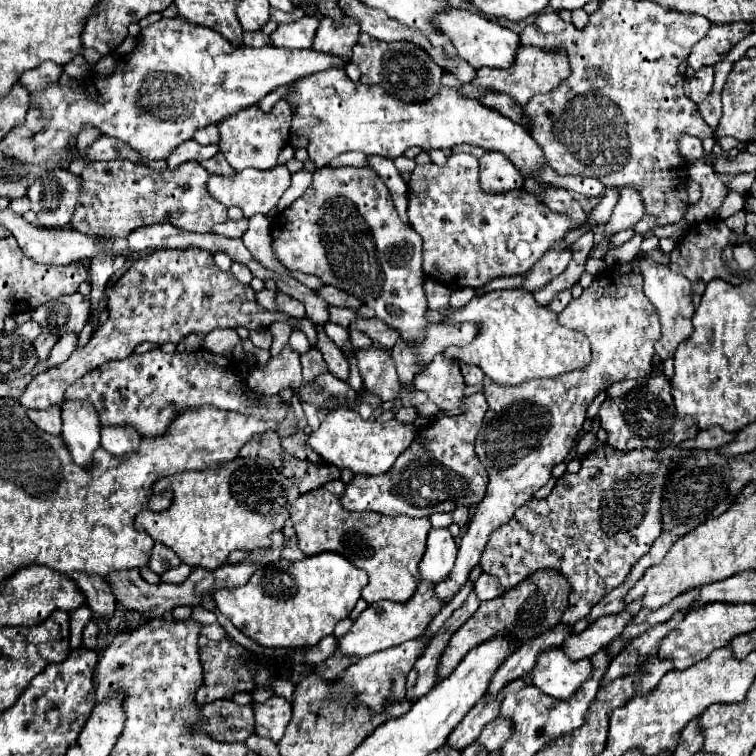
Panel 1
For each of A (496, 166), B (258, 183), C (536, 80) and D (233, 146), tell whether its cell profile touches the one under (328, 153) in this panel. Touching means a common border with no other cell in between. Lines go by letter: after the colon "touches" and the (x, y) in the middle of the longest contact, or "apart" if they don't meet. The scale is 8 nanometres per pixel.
A: touches (505, 156)
B: apart
C: touches (467, 98)
D: touches (291, 116)

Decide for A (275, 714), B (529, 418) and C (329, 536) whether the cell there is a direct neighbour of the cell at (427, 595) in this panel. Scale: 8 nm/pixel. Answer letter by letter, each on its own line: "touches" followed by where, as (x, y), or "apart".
A: apart
B: touches (437, 597)
C: touches (396, 600)

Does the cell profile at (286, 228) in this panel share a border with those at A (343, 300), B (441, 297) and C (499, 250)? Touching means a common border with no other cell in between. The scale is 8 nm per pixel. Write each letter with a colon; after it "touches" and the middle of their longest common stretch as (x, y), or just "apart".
A: touches (344, 291)
B: touches (425, 294)
C: touches (422, 248)

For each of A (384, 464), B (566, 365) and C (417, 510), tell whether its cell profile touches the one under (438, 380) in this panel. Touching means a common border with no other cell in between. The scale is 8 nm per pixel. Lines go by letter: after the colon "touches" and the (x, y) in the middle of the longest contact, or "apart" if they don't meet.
A: apart
B: touches (448, 358)
C: touches (455, 413)

